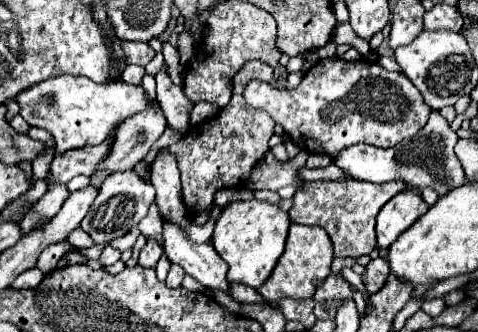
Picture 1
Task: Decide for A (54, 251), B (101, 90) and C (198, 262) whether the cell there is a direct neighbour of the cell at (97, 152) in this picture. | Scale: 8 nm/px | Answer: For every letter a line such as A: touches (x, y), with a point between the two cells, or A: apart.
A: apart
B: touches (91, 144)
C: apart

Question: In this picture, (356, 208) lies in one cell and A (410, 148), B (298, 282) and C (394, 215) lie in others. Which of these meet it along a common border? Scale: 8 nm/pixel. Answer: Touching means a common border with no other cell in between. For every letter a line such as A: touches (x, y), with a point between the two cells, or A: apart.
A: touches (381, 182)
B: touches (319, 227)
C: touches (379, 212)

